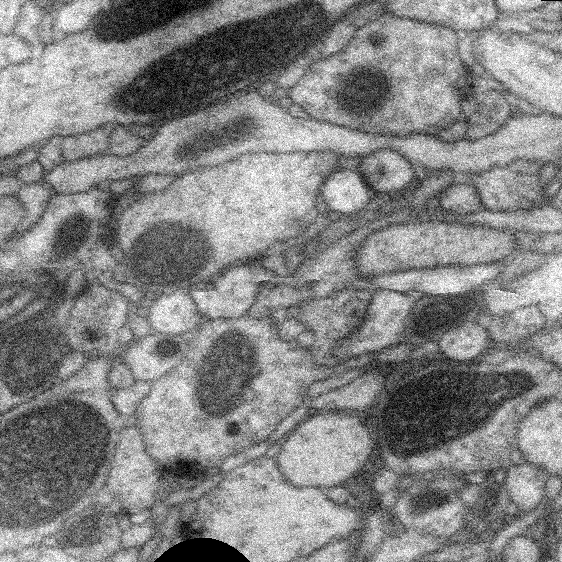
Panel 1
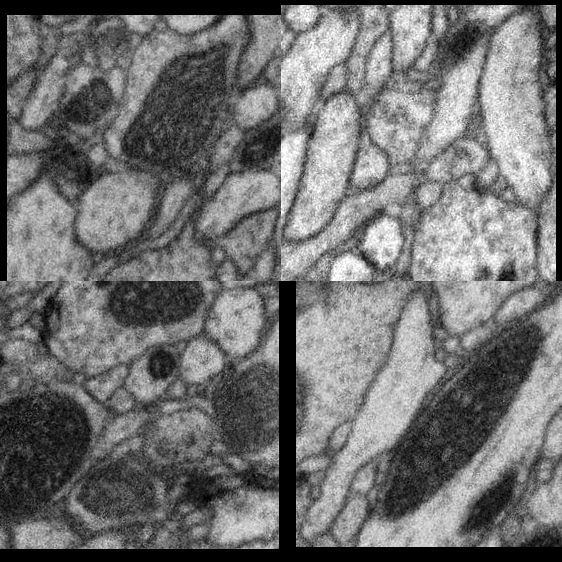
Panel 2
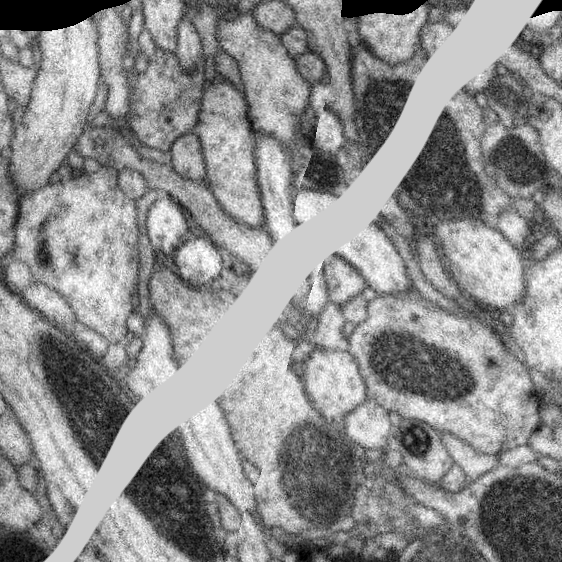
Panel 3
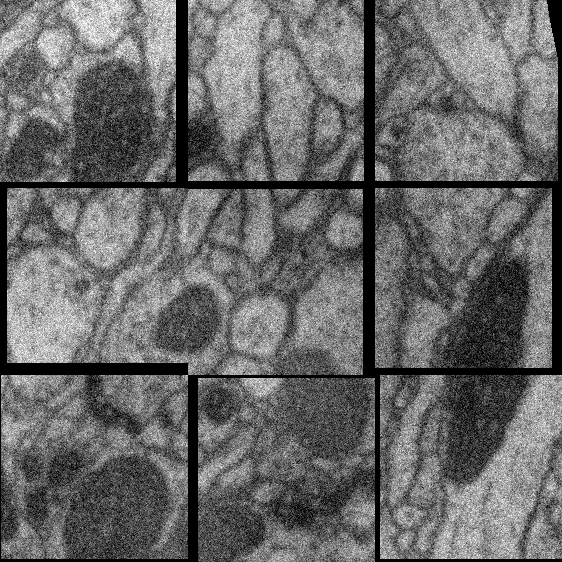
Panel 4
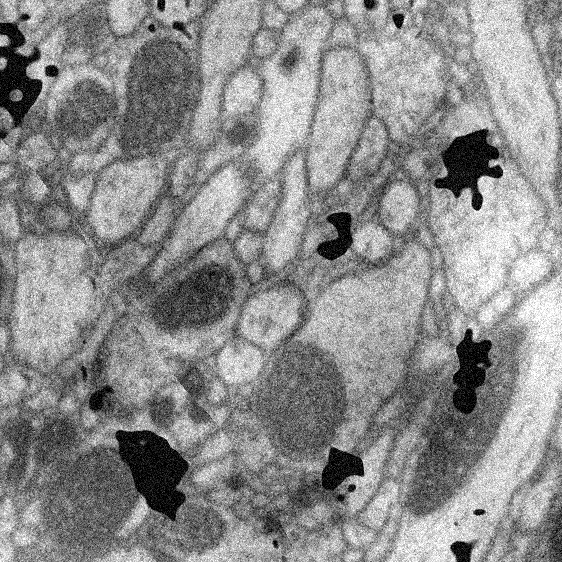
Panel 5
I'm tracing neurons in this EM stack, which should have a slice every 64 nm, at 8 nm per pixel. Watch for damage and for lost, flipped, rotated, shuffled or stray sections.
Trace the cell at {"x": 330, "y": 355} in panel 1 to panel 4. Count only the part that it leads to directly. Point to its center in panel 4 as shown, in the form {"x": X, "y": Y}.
{"x": 226, "y": 231}

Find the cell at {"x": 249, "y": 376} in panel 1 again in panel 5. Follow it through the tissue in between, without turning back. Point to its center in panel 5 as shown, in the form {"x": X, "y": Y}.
{"x": 192, "y": 314}

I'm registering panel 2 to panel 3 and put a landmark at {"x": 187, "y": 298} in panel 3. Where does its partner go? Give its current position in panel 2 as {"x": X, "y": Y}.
{"x": 382, "y": 290}

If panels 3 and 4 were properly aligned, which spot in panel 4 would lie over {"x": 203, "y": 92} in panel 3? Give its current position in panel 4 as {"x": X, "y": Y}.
{"x": 299, "y": 58}

